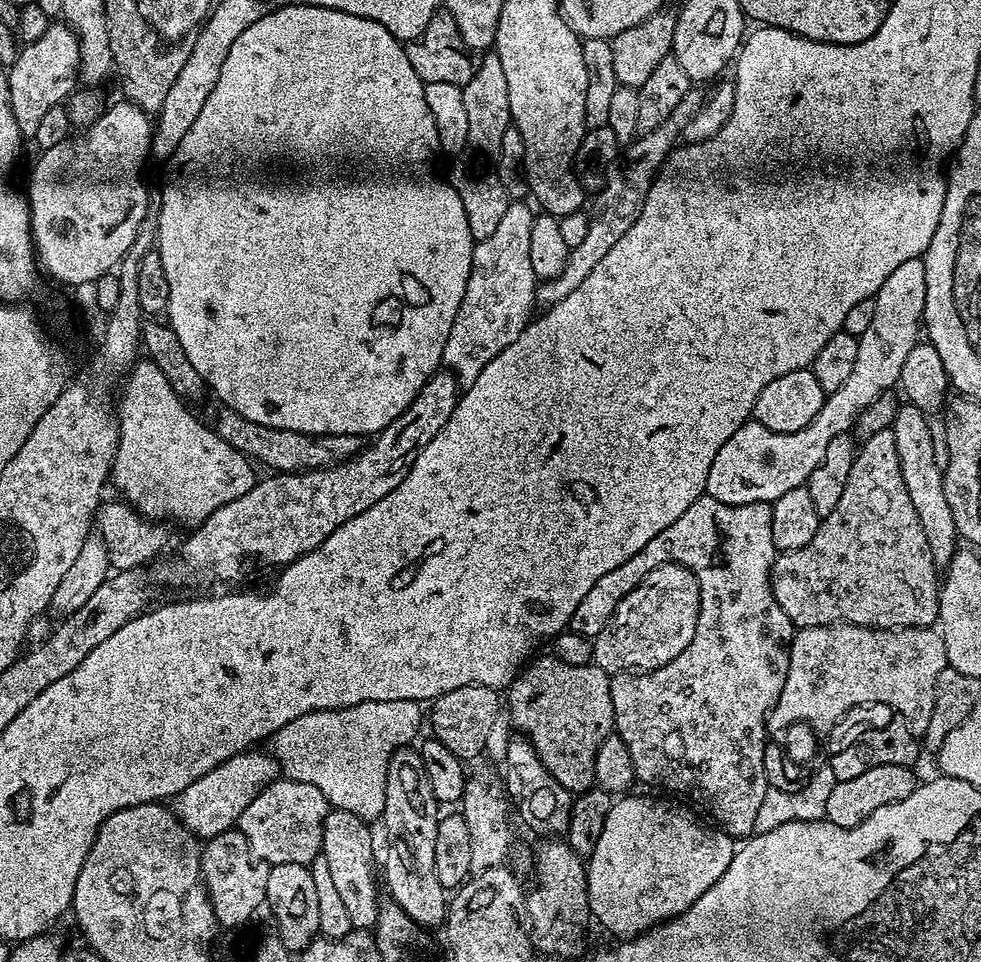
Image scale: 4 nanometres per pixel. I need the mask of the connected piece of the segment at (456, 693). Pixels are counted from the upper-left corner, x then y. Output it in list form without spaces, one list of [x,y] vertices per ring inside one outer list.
[[[481,684],[470,686],[458,686],[458,690],[450,690],[442,694],[437,700],[431,701],[432,708],[432,732],[431,735],[450,754],[457,756],[459,760],[471,762],[475,756],[484,752],[492,731],[496,728],[496,719],[502,716],[502,696],[497,689]]]

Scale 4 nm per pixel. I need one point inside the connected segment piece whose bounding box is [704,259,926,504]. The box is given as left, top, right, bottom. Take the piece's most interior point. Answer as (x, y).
(757, 466)

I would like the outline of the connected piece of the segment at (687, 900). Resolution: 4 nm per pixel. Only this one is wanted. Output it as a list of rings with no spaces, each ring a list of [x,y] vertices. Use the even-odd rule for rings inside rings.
[[[621,795],[613,803],[610,814],[604,819],[602,838],[598,838],[598,846],[594,846],[594,854],[586,864],[591,915],[606,931],[620,936],[616,938],[635,938],[661,922],[682,915],[706,894],[706,890],[710,890],[710,886],[714,886],[714,882],[718,882],[718,878],[722,878],[722,874],[726,874],[738,847],[733,837],[715,826],[699,824],[691,811],[683,812],[679,808],[681,805],[671,799],[632,795]]]

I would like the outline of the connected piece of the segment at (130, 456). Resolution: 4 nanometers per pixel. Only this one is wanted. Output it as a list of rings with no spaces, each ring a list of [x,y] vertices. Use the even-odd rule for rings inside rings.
[[[144,358],[131,365],[127,376],[128,381],[124,384],[124,393],[120,396],[120,404],[118,403],[118,439],[116,442],[116,457],[112,463],[110,480],[113,485],[116,483],[117,490],[121,492],[119,495],[140,516],[144,518],[162,518],[158,516],[168,515],[173,516],[176,520],[181,520],[184,524],[199,526],[204,523],[207,516],[214,514],[214,510],[218,510],[218,506],[226,506],[226,502],[234,502],[234,498],[242,498],[242,494],[246,494],[246,490],[254,487],[258,479],[258,473],[255,472],[257,469],[254,467],[253,461],[249,460],[248,457],[244,456],[238,450],[234,450],[234,446],[230,446],[219,434],[212,431],[211,427],[205,421],[203,424],[191,412],[188,409],[191,407],[185,401],[181,400],[179,394],[174,390],[174,386],[170,386],[170,382],[166,382],[166,374],[162,374],[162,370],[158,370],[158,366],[154,366],[151,360]]]

